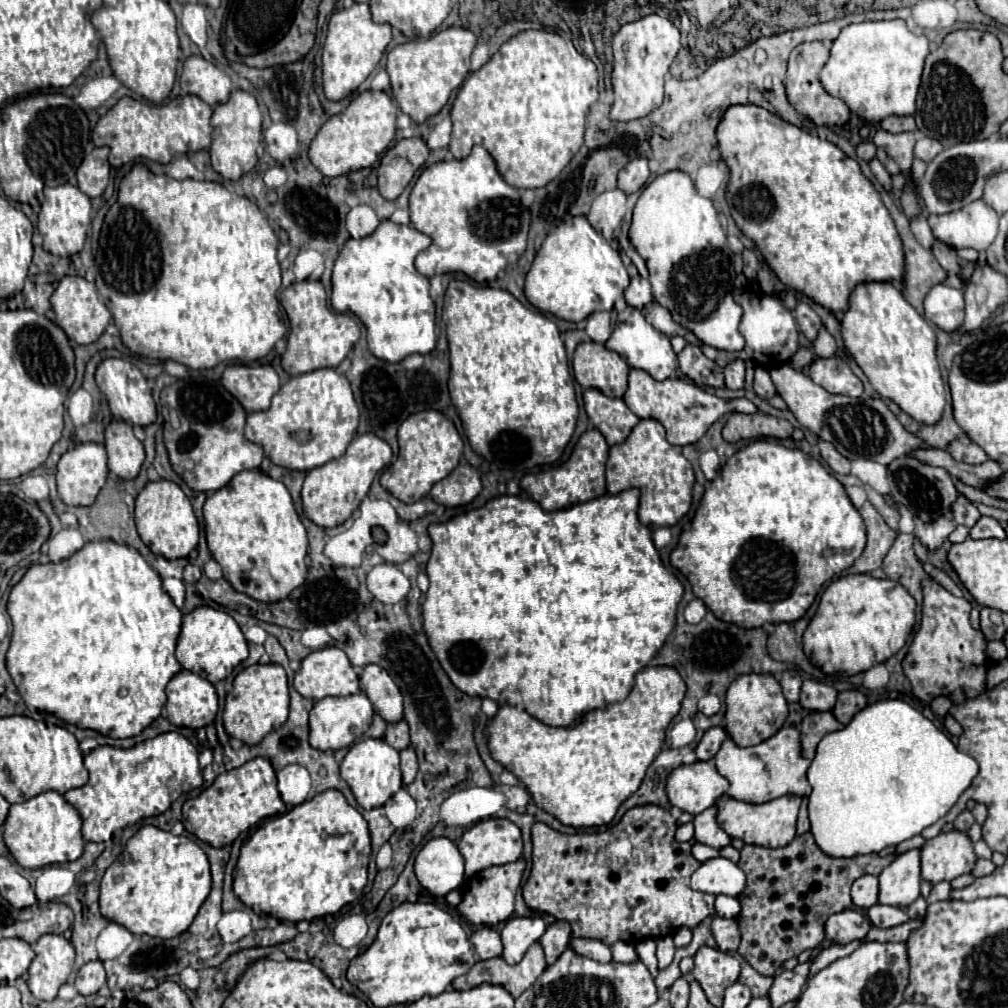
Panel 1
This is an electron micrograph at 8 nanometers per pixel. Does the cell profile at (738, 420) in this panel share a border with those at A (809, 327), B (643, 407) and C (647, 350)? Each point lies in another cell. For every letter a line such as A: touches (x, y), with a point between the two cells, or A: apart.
A: apart
B: touches (745, 413)
C: apart

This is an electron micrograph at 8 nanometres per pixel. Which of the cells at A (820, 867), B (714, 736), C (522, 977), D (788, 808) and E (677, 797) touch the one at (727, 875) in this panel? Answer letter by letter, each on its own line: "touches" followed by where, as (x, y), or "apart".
A: touches (745, 878)
B: apart
C: apart
D: apart
E: apart

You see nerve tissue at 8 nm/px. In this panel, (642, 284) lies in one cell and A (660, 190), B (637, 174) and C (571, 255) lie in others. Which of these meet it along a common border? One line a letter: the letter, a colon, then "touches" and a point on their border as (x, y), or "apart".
A: touches (651, 289)
B: apart
C: touches (626, 287)

